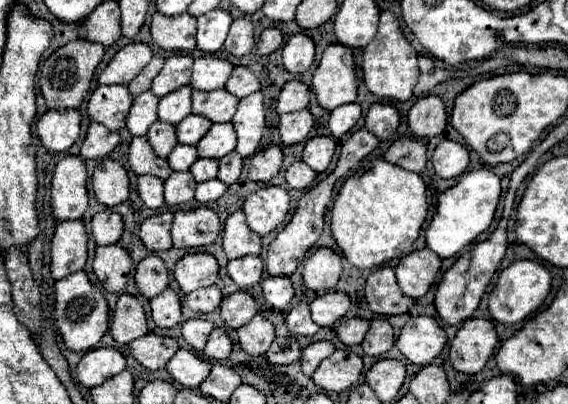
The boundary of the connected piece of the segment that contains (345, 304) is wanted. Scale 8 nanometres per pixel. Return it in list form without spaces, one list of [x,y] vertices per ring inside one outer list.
[[[328,291],[310,303],[312,319],[320,327],[334,325],[350,309],[350,297],[344,291]]]

